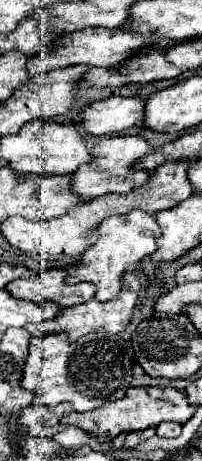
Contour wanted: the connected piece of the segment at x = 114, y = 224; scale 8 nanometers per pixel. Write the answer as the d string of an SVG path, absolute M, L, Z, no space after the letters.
M133 210L125 216L111 216L97 228L99 240L79 258L77 264L71 268L71 276L67 282L93 282L97 286L95 298L99 302L107 302L119 296L123 286L123 274L127 268L141 264L145 258L151 258L157 250L157 238L161 236L159 224L155 222L153 214L145 214L143 210Z

